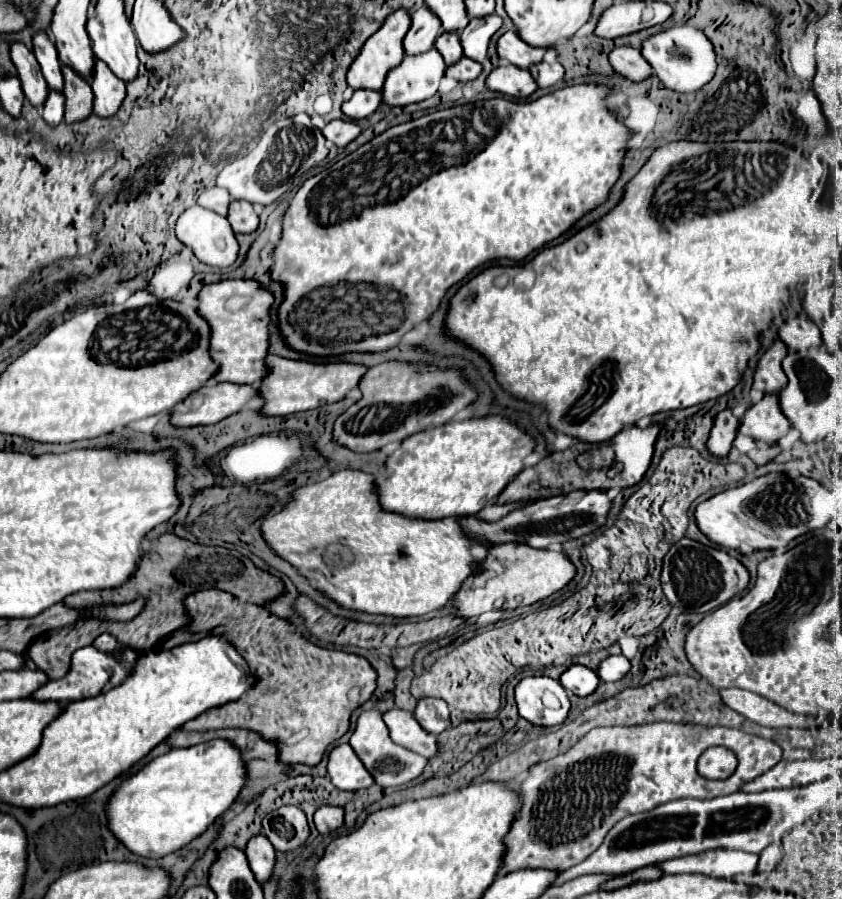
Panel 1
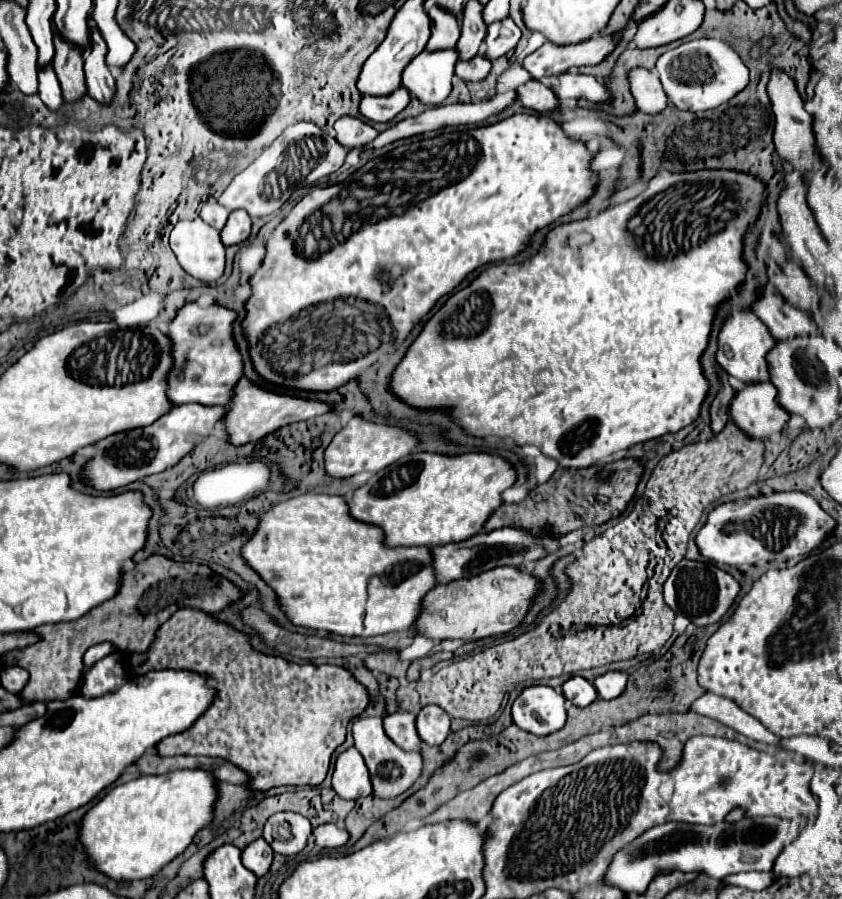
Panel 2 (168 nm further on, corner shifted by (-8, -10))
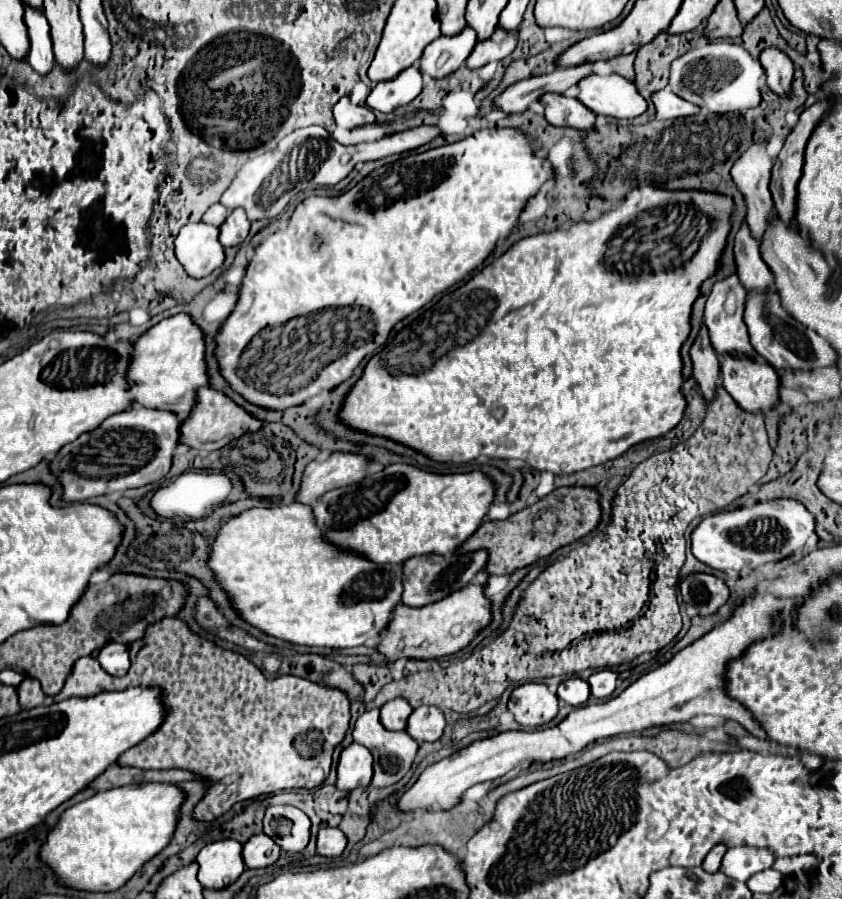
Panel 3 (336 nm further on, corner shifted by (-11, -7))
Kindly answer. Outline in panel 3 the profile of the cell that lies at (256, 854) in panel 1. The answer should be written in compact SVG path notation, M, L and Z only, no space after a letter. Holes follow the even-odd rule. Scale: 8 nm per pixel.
M266 834L252 836L242 848L242 858L244 858L246 868L266 868L274 864L278 856L280 856L280 848Z

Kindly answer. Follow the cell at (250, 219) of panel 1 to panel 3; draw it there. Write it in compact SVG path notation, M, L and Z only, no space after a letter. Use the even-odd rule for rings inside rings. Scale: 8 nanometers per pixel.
M236 208L230 212L230 216L220 226L220 244L222 246L238 246L248 236L250 222L246 218L246 212L242 208Z

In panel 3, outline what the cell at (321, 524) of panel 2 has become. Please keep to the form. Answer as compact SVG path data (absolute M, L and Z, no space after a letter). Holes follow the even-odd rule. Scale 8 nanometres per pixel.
M302 502L276 508L250 508L234 516L218 532L210 554L210 568L216 572L220 584L230 592L244 620L274 638L306 646L350 648L378 644L380 634L390 624L394 606L400 604L404 590L402 564L390 564L386 570L386 564L376 564L350 548L332 544L318 528L312 506Z

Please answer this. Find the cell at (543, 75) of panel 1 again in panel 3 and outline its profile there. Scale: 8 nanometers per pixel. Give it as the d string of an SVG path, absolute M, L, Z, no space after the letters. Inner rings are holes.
M594 62L593 64L593 73L590 74L590 76L584 76L580 82L578 82L578 100L588 108L588 110L591 110L594 112L594 114L602 114L602 116L612 116L612 118L634 118L634 116L640 116L644 110L646 110L646 100L638 94L638 90L636 90L636 86L634 86L634 82L630 82L630 80L626 80L626 78L622 78L622 76L618 76L618 74L615 72L614 74L609 74L609 67L608 67L608 74L607 75L600 75L597 72L594 72Z

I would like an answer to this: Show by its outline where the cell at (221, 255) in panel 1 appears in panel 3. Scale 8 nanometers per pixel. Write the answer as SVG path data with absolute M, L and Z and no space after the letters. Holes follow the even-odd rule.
M192 222L180 228L176 240L176 258L192 278L206 278L224 262L224 248L218 242L218 228Z

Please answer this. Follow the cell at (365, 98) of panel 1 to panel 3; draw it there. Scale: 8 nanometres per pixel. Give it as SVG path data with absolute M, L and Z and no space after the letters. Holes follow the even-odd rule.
M416 64L402 70L394 80L376 84L366 100L366 106L384 114L392 114L396 108L410 104L422 90L422 74Z

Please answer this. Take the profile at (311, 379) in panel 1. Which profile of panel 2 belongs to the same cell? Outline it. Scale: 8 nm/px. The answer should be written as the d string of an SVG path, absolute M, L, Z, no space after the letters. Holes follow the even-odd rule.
M243 379L243 381L239 381L239 385L235 385L235 401L231 401L231 405L227 407L223 425L227 431L227 441L231 445L245 445L251 441L259 441L261 437L273 433L275 429L279 429L283 425L313 419L313 417L319 417L329 411L331 411L331 405L327 405L327 403L271 393L271 391L265 391L257 385L253 385L251 381Z

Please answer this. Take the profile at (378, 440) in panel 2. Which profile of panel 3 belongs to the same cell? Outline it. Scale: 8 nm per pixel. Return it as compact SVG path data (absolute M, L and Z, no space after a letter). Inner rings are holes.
M330 452L324 462L310 462L302 476L302 488L298 492L300 502L310 504L314 498L342 486L360 482L370 466L370 458L354 452Z

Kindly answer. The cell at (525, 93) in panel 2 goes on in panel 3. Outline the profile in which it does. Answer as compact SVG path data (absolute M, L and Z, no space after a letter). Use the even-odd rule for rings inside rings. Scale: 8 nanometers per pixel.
M542 94L540 104L544 106L544 116L552 126L566 126L578 130L594 128L596 114L590 112L574 98L566 98L564 94Z

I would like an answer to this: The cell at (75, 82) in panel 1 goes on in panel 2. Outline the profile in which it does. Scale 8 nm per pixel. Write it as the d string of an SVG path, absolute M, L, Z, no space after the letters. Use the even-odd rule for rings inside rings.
M53 27L53 43L55 43L55 57L51 61L57 79L61 83L63 99L77 101L87 93L85 87L85 73L83 73L83 51L69 41L59 37L59 31Z

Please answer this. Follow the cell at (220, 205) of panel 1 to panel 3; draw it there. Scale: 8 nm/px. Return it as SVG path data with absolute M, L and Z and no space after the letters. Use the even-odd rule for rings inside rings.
M212 204L212 206L206 210L202 222L212 224L212 226L220 226L220 224L226 220L226 216L228 216L228 210L226 210L222 204Z

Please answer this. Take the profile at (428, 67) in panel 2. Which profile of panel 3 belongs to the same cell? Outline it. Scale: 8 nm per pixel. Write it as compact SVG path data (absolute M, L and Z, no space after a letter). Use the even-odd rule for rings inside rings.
M468 26L456 36L440 36L424 48L424 54L420 58L420 72L432 76L434 80L446 78L464 64L474 46L474 30L470 30Z

